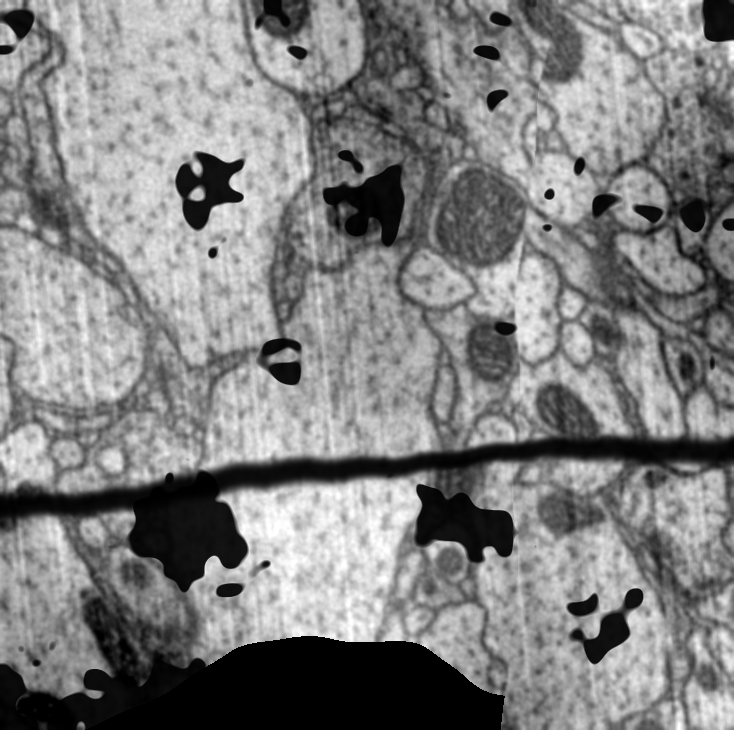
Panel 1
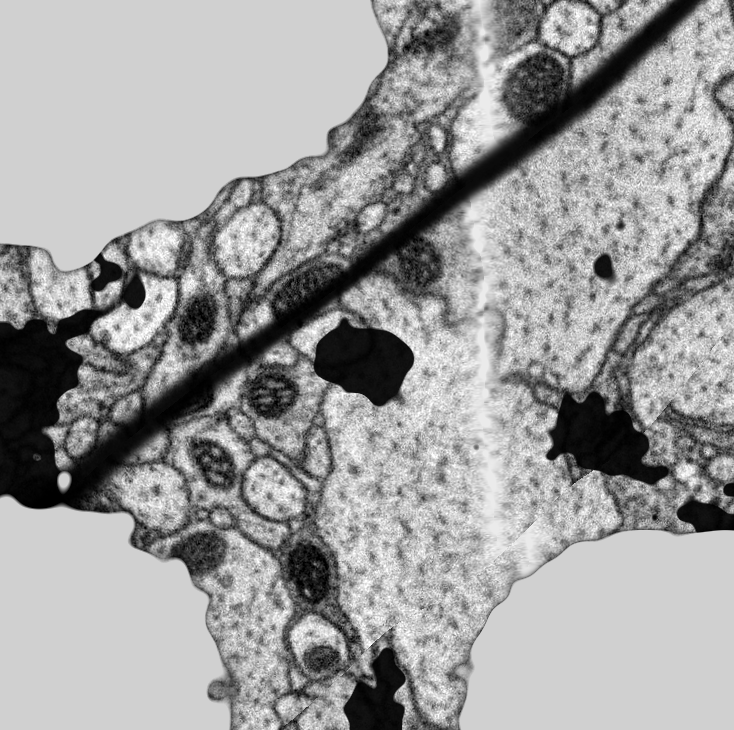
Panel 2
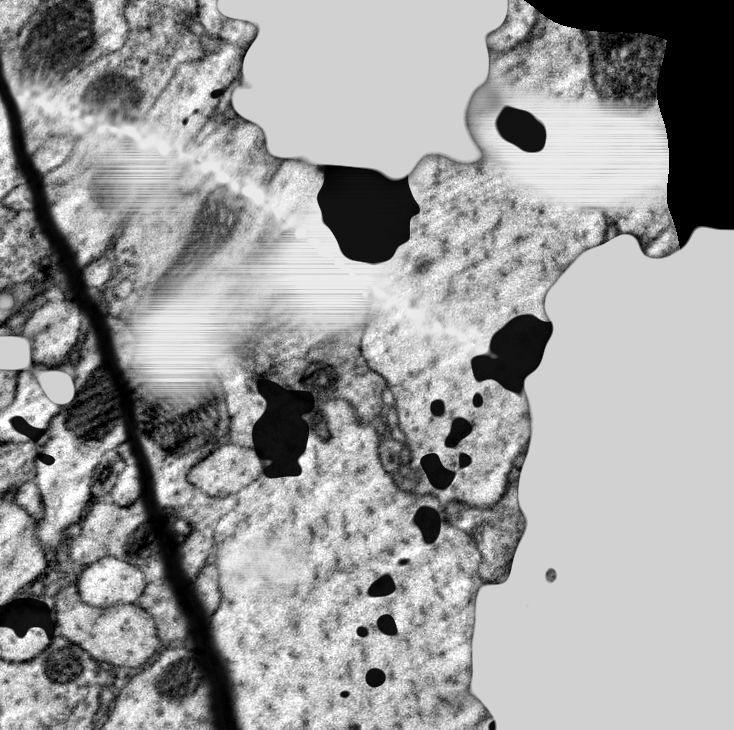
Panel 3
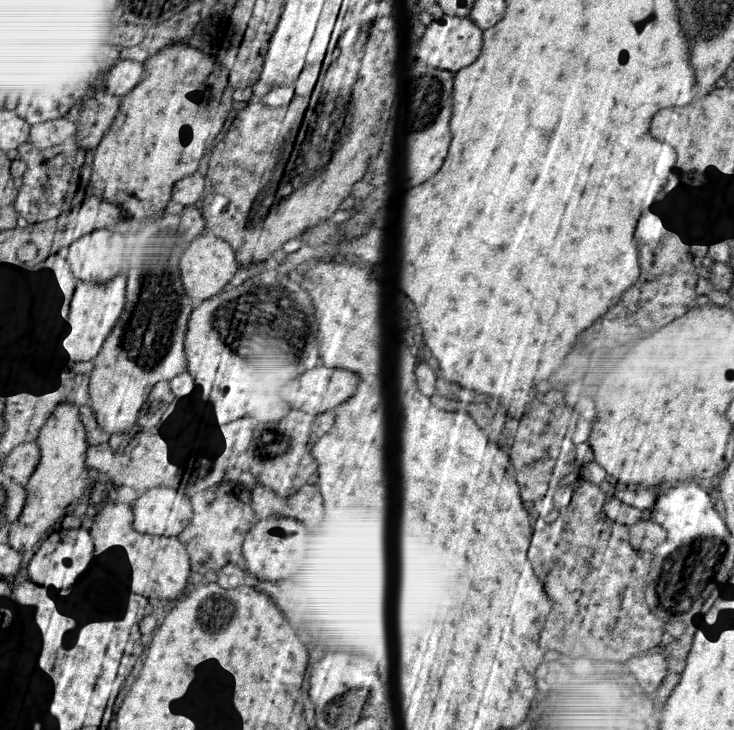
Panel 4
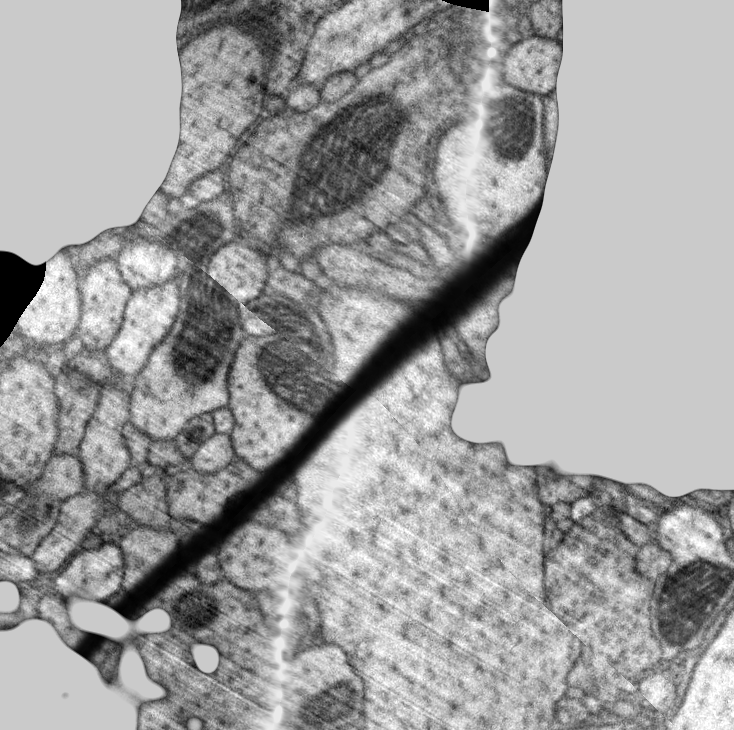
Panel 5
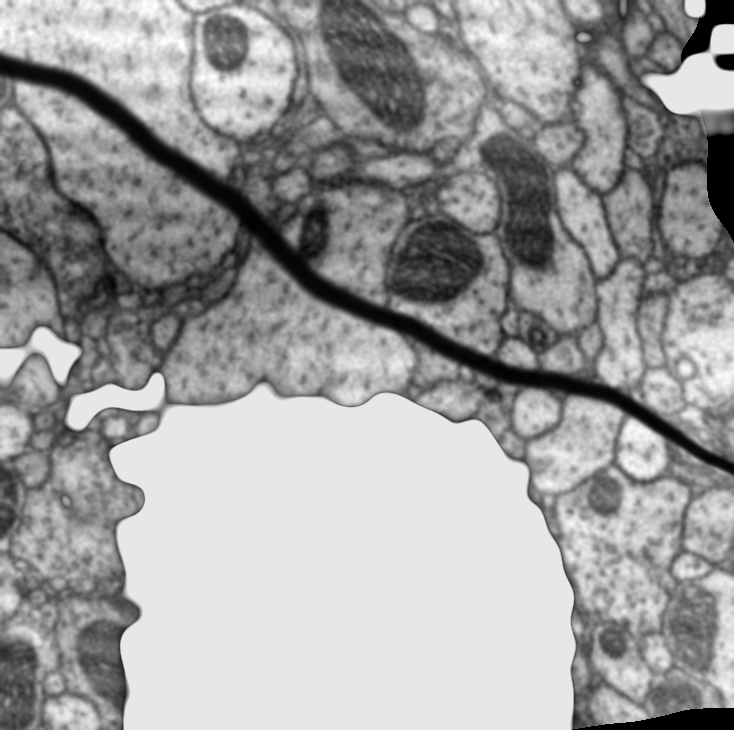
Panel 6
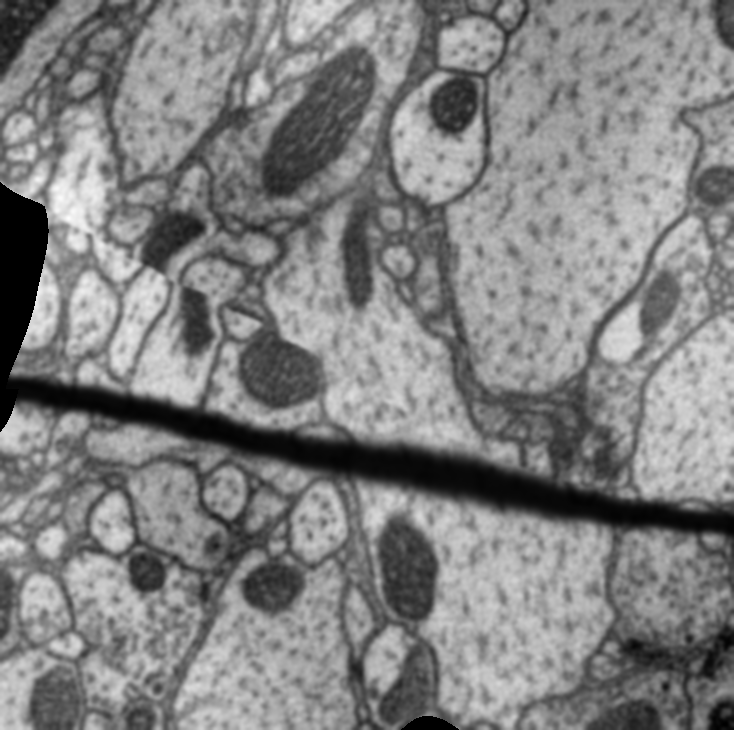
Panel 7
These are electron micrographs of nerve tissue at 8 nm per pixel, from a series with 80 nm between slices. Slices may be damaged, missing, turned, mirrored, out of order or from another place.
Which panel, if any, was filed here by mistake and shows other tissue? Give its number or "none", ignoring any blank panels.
none

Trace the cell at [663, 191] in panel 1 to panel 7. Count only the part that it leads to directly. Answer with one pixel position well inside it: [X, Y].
[78, 196]

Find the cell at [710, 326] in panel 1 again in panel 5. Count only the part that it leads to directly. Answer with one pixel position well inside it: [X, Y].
[76, 397]

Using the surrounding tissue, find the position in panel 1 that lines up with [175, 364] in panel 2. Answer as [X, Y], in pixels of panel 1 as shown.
[631, 304]

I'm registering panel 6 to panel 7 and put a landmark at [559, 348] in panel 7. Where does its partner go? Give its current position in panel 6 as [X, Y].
[142, 237]

